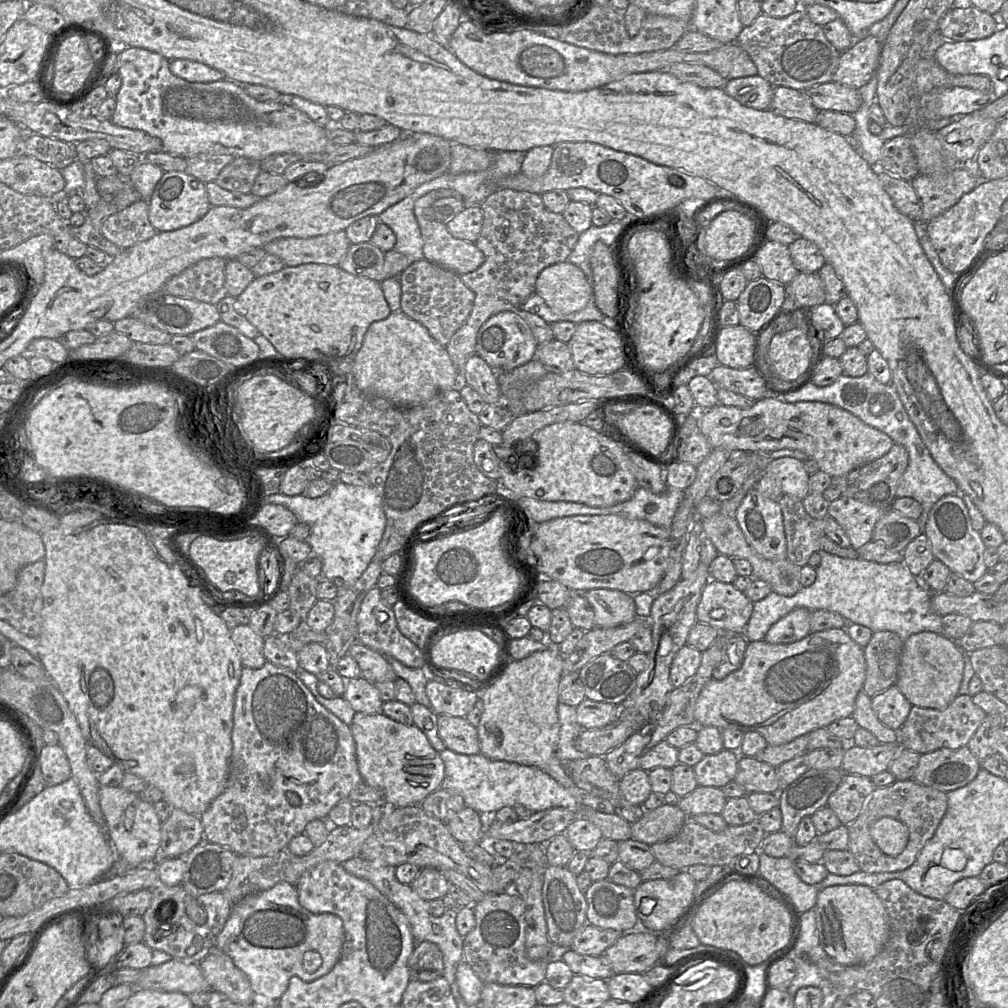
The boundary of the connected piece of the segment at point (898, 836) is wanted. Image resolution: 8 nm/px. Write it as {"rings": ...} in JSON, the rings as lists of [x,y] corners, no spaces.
{"rings":[[[884,817],[872,825],[870,835],[885,855],[896,857],[905,849],[909,832],[906,825],[899,820]]]}

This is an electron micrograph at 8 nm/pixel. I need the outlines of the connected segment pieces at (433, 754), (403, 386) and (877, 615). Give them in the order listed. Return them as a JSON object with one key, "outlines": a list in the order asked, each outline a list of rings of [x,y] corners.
{"outlines":[[[[356,712],[350,729],[362,781],[382,792],[384,806],[420,805],[428,795],[440,788],[445,772],[444,763],[426,735],[414,724],[404,725],[382,713]]],[[[401,310],[373,322],[352,362],[357,388],[374,399],[385,399],[398,407],[421,405],[436,394],[457,388],[458,373],[446,350],[419,322]]],[[[820,550],[821,562],[816,568],[816,580],[808,587],[801,587],[792,596],[783,596],[770,592],[765,598],[754,602],[753,611],[743,636],[748,642],[762,641],[770,627],[797,608],[806,608],[810,611],[828,610],[840,614],[848,624],[863,625],[873,633],[891,631],[905,641],[912,634],[923,631],[942,634],[942,617],[931,609],[931,591],[924,586],[919,577],[914,577],[904,562],[883,564],[861,558],[843,558]]]]}

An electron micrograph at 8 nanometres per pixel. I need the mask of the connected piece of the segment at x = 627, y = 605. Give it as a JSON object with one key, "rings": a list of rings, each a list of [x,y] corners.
{"rings":[[[597,588],[583,594],[593,608],[597,628],[617,627],[637,617],[633,597],[625,592]]]}

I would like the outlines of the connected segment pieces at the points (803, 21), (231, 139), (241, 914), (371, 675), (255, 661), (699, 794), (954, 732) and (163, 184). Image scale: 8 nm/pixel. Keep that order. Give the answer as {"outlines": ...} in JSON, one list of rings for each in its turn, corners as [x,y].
{"outlines":[[[[801,7],[784,18],[761,13],[751,25],[742,29],[736,43],[755,63],[759,76],[774,87],[800,91],[831,82],[841,54],[825,37],[822,27],[813,23]]],[[[130,47],[123,50],[118,54],[118,73],[122,78],[121,88],[115,96],[115,111],[111,118],[111,122],[120,127],[125,127],[129,129],[141,130],[153,137],[157,137],[162,141],[163,151],[173,155],[178,155],[182,157],[190,157],[200,153],[212,153],[212,154],[230,154],[234,157],[246,157],[258,162],[262,162],[266,158],[282,153],[293,153],[298,154],[301,157],[313,157],[319,156],[322,153],[328,151],[331,145],[342,145],[342,144],[333,144],[327,136],[328,126],[322,126],[315,123],[310,117],[302,112],[301,110],[284,104],[279,101],[258,101],[251,96],[249,96],[243,87],[240,84],[249,84],[249,83],[234,83],[231,81],[220,80],[209,83],[197,83],[197,82],[188,82],[180,77],[175,76],[169,67],[169,60],[164,58],[158,53],[149,51],[143,48]]],[[[280,882],[233,905],[217,937],[216,951],[228,955],[245,973],[260,1001],[276,1003],[287,990],[292,976],[312,982],[328,974],[340,959],[344,940],[340,917],[308,911],[299,903],[296,886]]],[[[355,643],[349,648],[348,654],[357,661],[361,676],[373,684],[397,679],[391,664],[381,653]]],[[[249,624],[238,625],[231,630],[231,638],[236,645],[243,667],[261,668],[266,663],[264,640]]],[[[697,786],[690,794],[682,797],[678,807],[687,817],[703,814],[719,814],[727,802],[721,788]]],[[[968,694],[957,695],[943,710],[912,705],[907,719],[898,731],[899,745],[902,749],[909,749],[921,755],[941,748],[958,749],[967,746],[986,715]]],[[[167,171],[148,200],[148,217],[157,232],[173,231],[200,220],[211,208],[205,183],[186,171]]]]}

